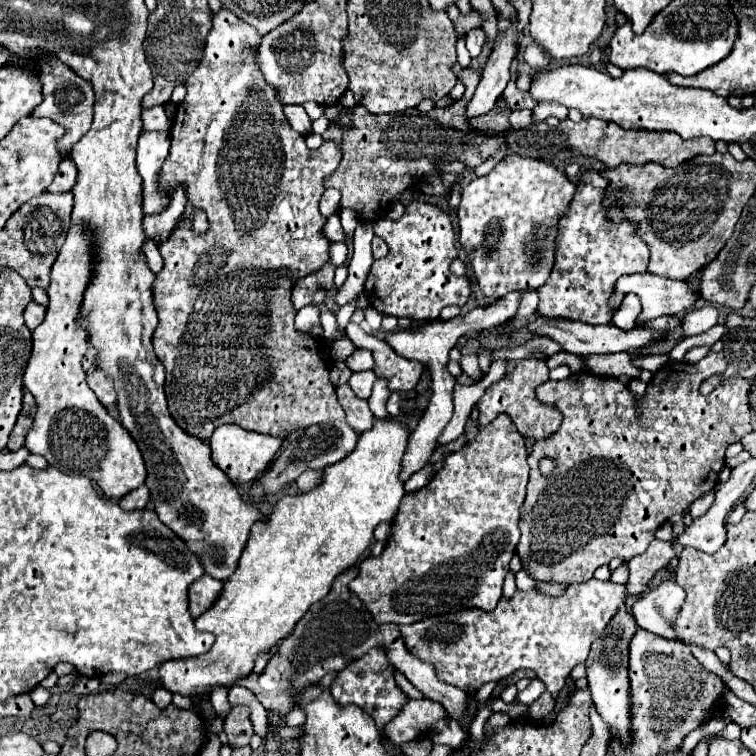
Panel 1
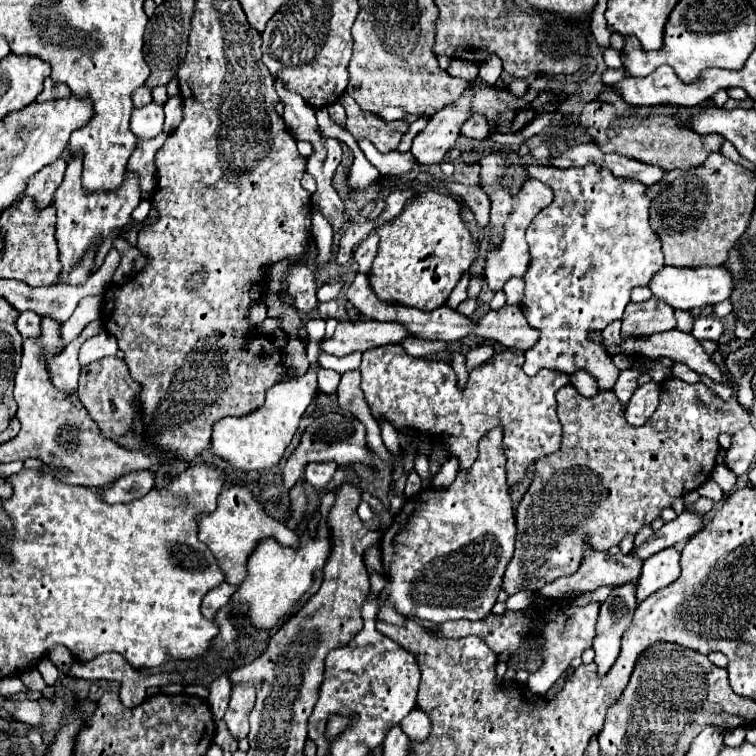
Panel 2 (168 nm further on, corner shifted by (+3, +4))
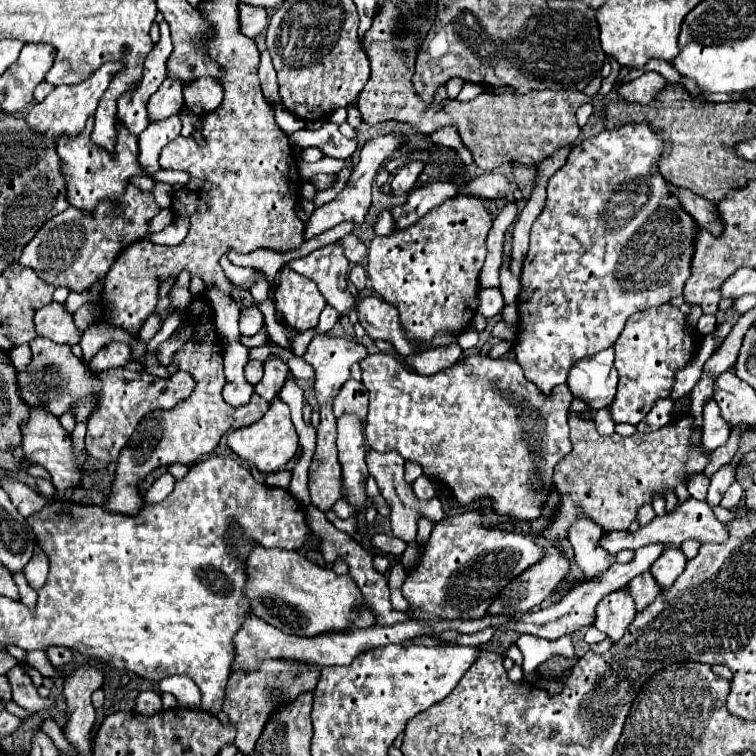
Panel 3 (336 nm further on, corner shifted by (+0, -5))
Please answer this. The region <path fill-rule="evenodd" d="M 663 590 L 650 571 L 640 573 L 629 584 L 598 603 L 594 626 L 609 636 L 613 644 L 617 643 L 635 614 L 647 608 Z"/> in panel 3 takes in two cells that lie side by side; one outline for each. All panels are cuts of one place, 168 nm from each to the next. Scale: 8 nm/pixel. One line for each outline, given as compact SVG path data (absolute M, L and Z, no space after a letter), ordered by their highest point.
M650 571L640 573L628 584L630 595L636 605L636 613L642 612L645 608L655 601L659 594L663 593L663 586L655 579Z
M628 584L607 595L598 603L594 626L617 643L636 614L636 605Z

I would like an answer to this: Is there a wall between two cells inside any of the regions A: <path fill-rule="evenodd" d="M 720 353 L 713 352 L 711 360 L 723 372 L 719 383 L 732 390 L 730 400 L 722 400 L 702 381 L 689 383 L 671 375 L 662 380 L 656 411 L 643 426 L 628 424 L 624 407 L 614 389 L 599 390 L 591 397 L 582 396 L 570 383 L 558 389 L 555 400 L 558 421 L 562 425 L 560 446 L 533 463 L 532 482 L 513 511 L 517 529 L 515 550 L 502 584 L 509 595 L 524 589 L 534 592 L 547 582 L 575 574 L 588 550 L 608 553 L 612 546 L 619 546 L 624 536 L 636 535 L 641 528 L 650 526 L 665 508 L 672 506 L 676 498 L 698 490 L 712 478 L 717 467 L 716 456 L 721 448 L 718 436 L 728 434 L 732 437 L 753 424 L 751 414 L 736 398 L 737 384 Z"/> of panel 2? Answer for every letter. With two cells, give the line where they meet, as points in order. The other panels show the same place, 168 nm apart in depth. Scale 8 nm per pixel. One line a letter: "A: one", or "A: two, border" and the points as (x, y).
A: one

